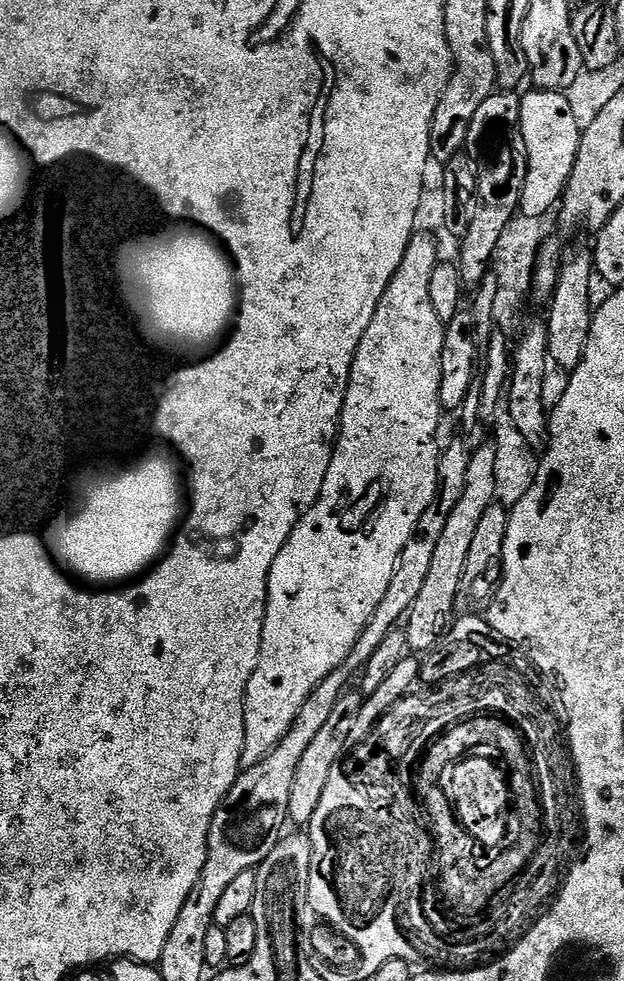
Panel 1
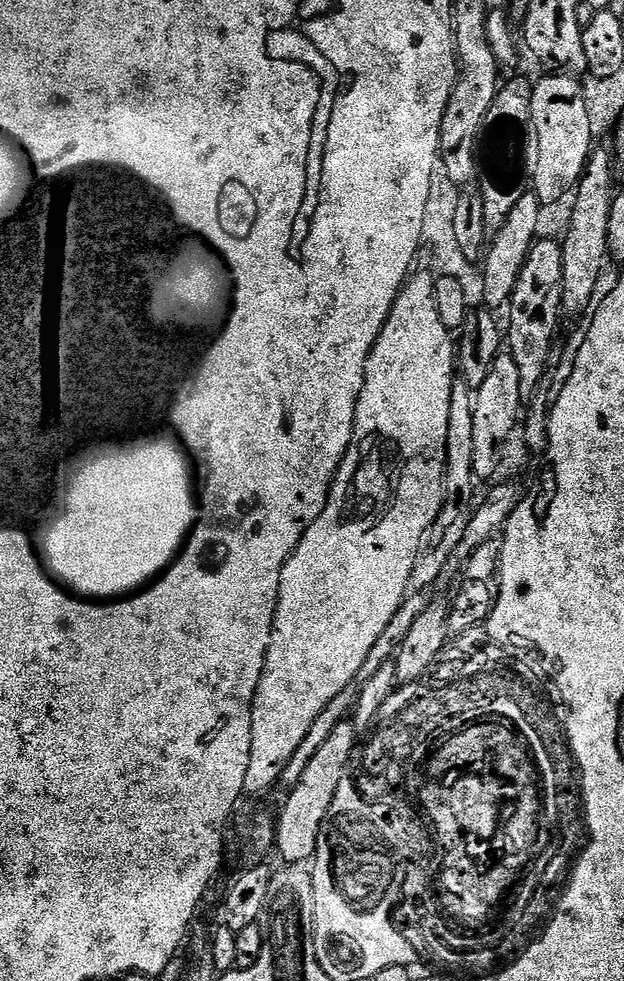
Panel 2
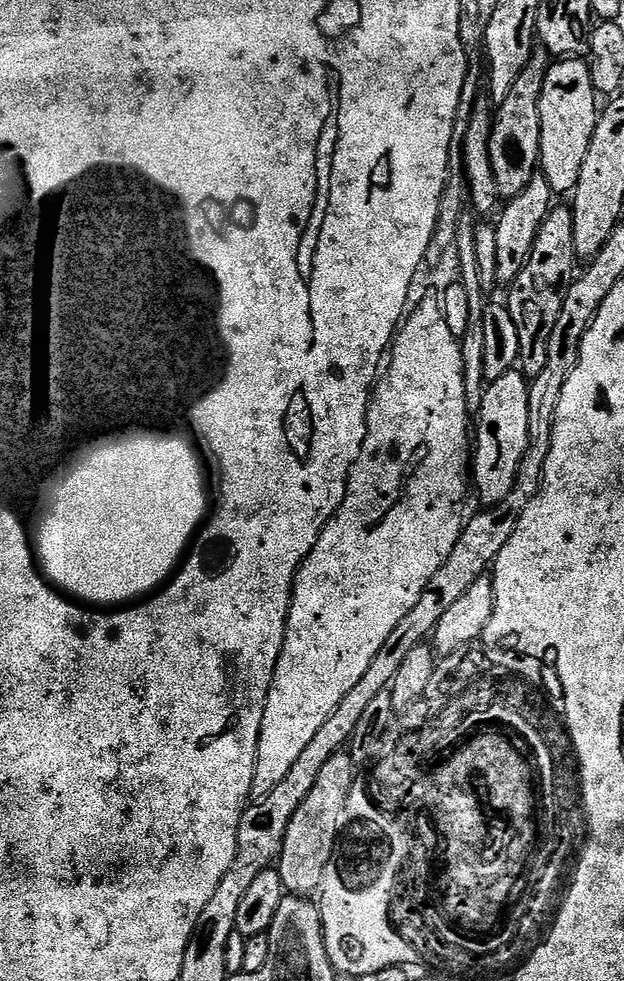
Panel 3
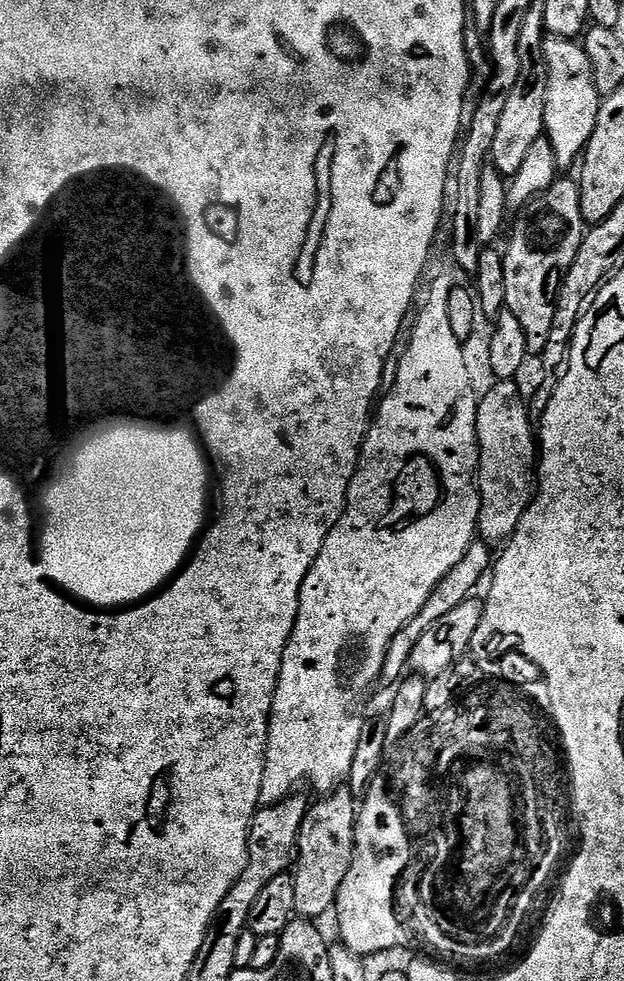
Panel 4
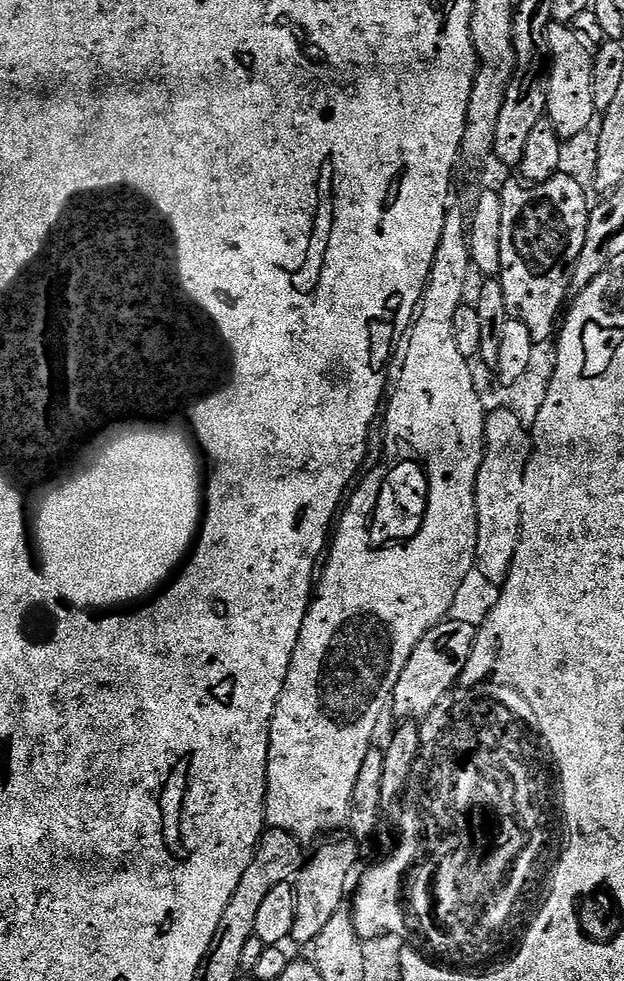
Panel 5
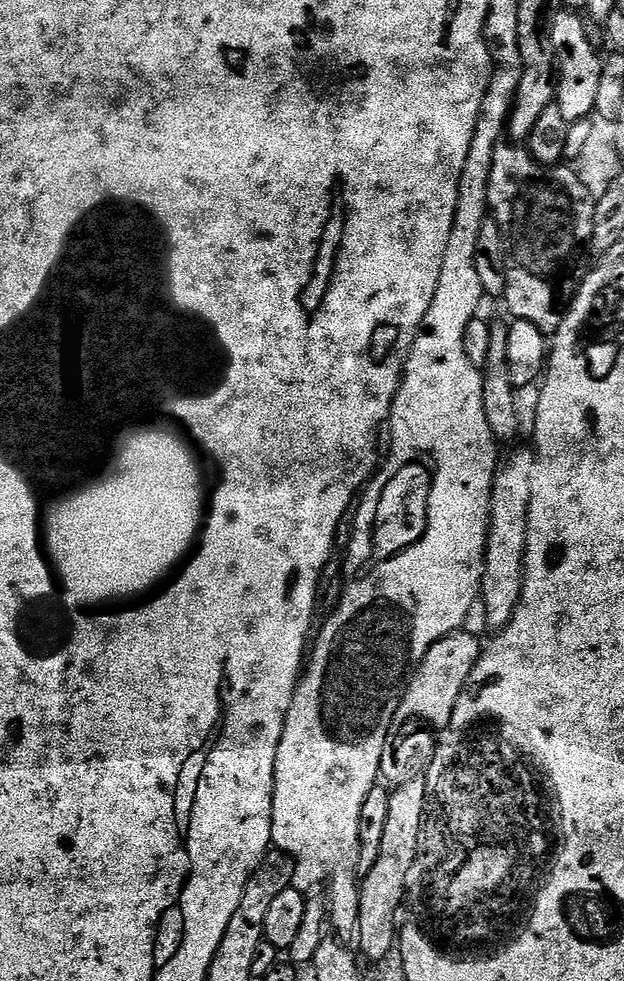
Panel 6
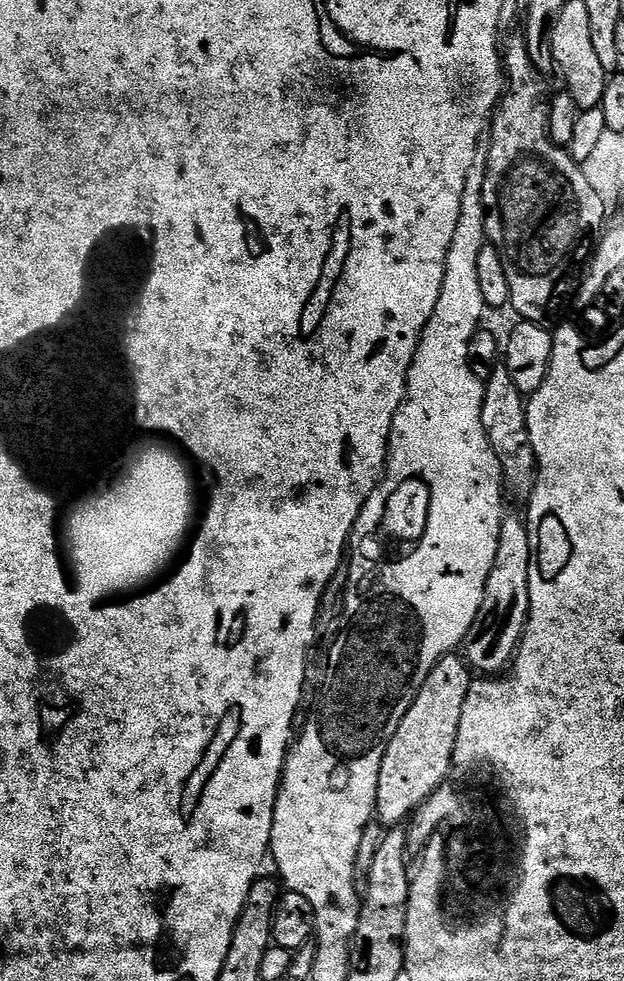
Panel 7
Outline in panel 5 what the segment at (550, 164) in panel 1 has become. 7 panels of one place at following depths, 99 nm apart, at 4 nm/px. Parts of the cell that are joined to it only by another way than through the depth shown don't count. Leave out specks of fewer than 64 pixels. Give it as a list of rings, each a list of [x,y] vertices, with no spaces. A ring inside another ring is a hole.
[[[564,26],[561,32],[550,40],[550,71],[548,74],[548,111],[547,119],[556,126],[556,133],[562,138],[582,134],[582,130],[593,127],[598,113],[594,102],[593,53],[584,44],[576,41],[571,27]]]

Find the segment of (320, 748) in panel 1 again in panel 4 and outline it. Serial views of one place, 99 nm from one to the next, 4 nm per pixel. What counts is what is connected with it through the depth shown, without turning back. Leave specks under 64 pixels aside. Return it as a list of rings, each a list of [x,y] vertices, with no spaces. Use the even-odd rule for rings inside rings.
[[[341,786],[335,792],[325,795],[318,804],[313,803],[304,815],[300,827],[300,837],[296,843],[294,871],[291,873],[294,882],[294,902],[296,912],[304,918],[324,916],[336,907],[336,895],[342,886],[342,878],[346,878],[346,870],[350,870],[352,849],[356,846],[356,825],[358,823],[358,804],[354,801],[353,793],[347,787]]]

